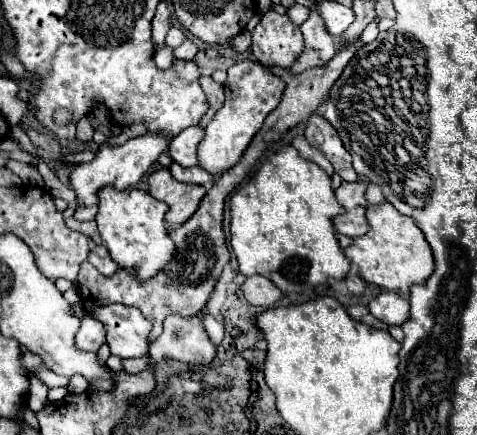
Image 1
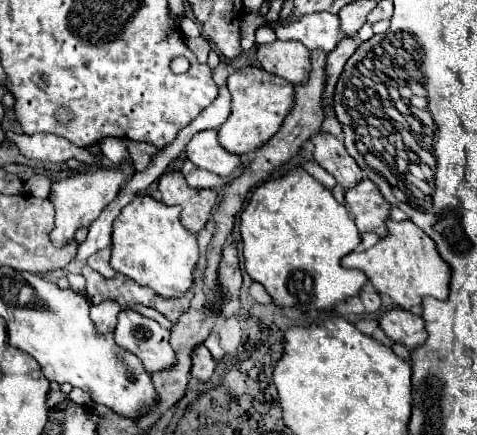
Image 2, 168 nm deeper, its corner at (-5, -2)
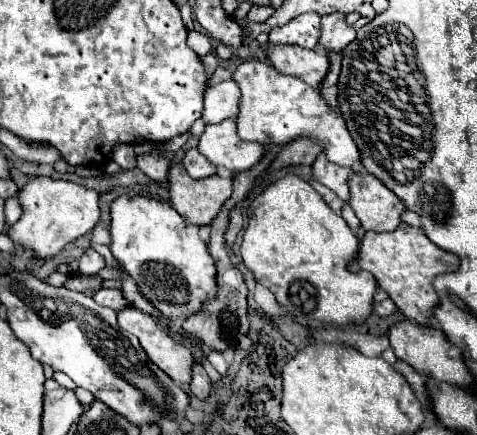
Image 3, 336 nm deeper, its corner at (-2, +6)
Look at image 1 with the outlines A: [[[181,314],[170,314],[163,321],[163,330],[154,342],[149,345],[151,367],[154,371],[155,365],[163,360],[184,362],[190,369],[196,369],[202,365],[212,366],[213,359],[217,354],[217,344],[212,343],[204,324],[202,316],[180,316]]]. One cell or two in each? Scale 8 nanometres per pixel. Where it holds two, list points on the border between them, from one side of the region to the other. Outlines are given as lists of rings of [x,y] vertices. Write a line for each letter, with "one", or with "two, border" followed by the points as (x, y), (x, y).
A: one

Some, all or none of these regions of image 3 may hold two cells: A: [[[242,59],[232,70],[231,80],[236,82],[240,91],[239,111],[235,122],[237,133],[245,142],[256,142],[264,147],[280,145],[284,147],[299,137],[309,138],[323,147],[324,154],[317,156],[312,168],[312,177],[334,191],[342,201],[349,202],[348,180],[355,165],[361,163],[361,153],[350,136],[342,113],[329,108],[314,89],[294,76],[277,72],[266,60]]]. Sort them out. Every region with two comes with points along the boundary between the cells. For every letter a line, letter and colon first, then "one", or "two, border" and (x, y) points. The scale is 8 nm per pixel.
A: two, border (324, 153), (331, 162), (349, 167), (352, 170)

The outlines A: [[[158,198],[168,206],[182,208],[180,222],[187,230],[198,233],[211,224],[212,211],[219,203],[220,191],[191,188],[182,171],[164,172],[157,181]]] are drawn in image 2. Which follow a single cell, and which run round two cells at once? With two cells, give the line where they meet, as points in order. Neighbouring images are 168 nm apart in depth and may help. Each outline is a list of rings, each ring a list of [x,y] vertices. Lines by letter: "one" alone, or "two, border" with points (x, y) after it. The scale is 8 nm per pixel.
A: one

